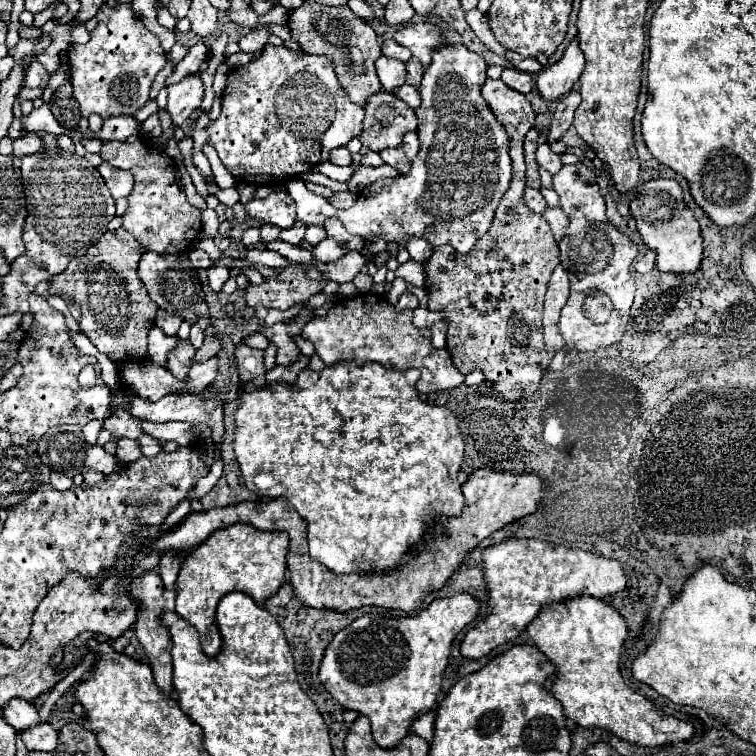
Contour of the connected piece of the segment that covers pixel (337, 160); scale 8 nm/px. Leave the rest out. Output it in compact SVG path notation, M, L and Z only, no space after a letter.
M345 146L343 148L335 148L335 150L331 150L329 162L337 164L337 166L349 166L351 164L351 152Z

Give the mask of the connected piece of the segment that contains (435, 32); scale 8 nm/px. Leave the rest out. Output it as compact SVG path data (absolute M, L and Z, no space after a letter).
M427 22L407 24L407 26L399 28L393 38L397 44L409 48L413 52L413 56L419 58L419 62L423 66L429 66L433 48L437 48L445 42L445 36L441 34L441 30L433 24L427 24Z

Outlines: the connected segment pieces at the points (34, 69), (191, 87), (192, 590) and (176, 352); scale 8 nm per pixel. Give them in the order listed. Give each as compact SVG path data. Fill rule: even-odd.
M31 62L29 64L29 68L27 68L27 78L25 78L25 86L27 88L37 88L37 86L43 86L43 88L47 88L47 84L49 84L49 76L47 76L47 72L45 72L45 68L43 68L43 64L41 62Z
M199 74L187 76L185 80L173 84L169 90L169 114L175 124L183 124L199 106L203 100L203 80Z
M233 524L213 532L185 556L176 583L175 612L197 628L207 656L217 656L217 650L221 650L221 636L215 624L217 602L227 592L249 594L259 604L277 594L287 572L287 552L289 536L285 532L263 532L247 524Z
M177 338L177 346L167 354L167 370L179 378L179 380L185 380L187 374L189 374L189 368L191 368L191 360L193 360L193 354L195 354L195 348L189 344L189 340L179 340Z

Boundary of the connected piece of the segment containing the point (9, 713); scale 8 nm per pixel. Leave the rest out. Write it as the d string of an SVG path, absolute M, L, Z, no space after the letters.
M15 698L15 700L9 700L7 704L3 704L3 720L7 724L11 724L17 732L23 732L25 728L39 724L39 714L31 702Z

